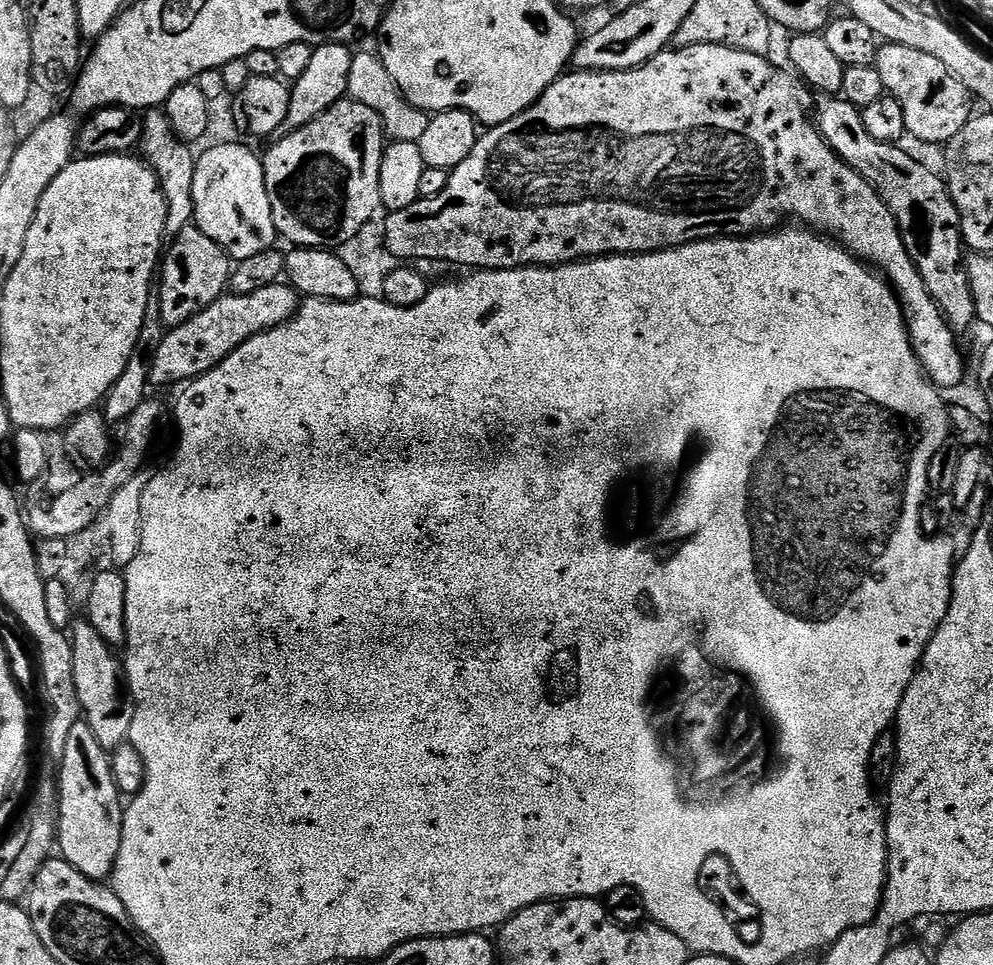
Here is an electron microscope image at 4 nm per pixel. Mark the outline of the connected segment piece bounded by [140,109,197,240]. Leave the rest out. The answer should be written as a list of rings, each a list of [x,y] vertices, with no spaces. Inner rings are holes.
[[[149,109],[144,115],[143,136],[140,139],[140,152],[145,161],[155,170],[160,189],[166,198],[167,218],[164,235],[173,240],[195,219],[193,202],[194,170],[197,157],[185,141],[179,140],[169,125],[168,116],[159,109]]]

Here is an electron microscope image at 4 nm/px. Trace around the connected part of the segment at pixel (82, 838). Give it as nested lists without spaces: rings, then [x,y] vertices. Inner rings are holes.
[[[78,723],[66,738],[64,754],[59,761],[58,779],[58,852],[74,870],[86,878],[104,882],[118,867],[122,846],[125,805],[112,777],[109,749],[94,738],[94,730]]]

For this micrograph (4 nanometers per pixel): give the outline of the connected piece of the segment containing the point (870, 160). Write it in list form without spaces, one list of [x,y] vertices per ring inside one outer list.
[[[821,95],[819,99],[814,104],[814,123],[819,128],[820,135],[835,150],[838,158],[842,158],[842,162],[846,162],[854,171],[862,174],[862,178],[866,178],[870,186],[874,186],[882,202],[892,211],[896,224],[900,227],[900,237],[904,239],[908,257],[915,262],[916,269],[922,274],[922,282],[926,282],[926,290],[930,290],[937,306],[944,311],[948,323],[956,330],[973,323],[976,320],[976,307],[966,267],[966,245],[964,235],[960,233],[958,206],[950,194],[945,177],[939,171],[936,173],[934,169],[927,168],[922,161],[915,160],[899,143],[875,141],[863,125],[861,109],[854,107],[848,100],[826,95]]]

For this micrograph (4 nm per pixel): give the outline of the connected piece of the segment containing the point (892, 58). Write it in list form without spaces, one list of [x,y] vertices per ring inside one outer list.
[[[885,43],[876,53],[874,66],[878,74],[882,74],[885,93],[901,104],[909,137],[924,144],[944,146],[973,119],[973,97],[966,86],[962,86],[962,82],[938,62],[938,58],[922,54],[922,50],[913,50],[910,46]]]

